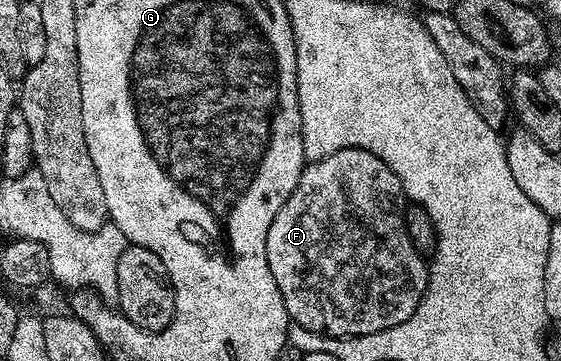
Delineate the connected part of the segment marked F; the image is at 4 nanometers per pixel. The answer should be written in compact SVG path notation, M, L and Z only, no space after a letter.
M346 148L337 150L320 160L310 161L304 167L301 178L289 194L285 206L277 210L277 218L273 218L273 226L269 226L269 234L265 238L265 254L269 262L269 270L273 270L273 282L277 282L277 290L281 290L281 298L285 302L287 319L291 324L300 324L310 332L321 332L325 336L360 336L361 334L377 334L377 330L389 330L389 326L401 326L405 318L409 318L417 310L421 298L427 289L427 273L429 264L425 257L413 246L409 234L405 230L403 211L407 209L409 201L403 194L403 184L389 170L377 154L369 154L369 150L360 148Z

